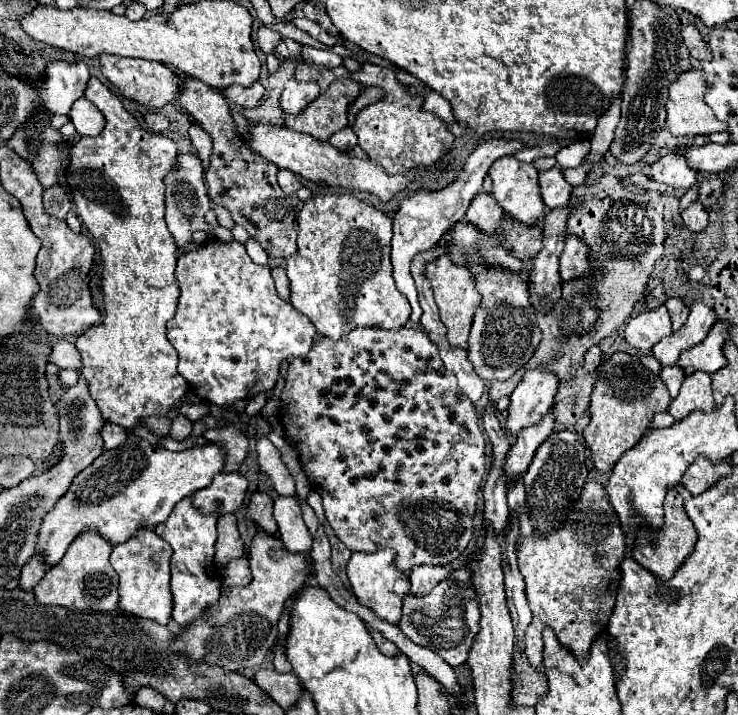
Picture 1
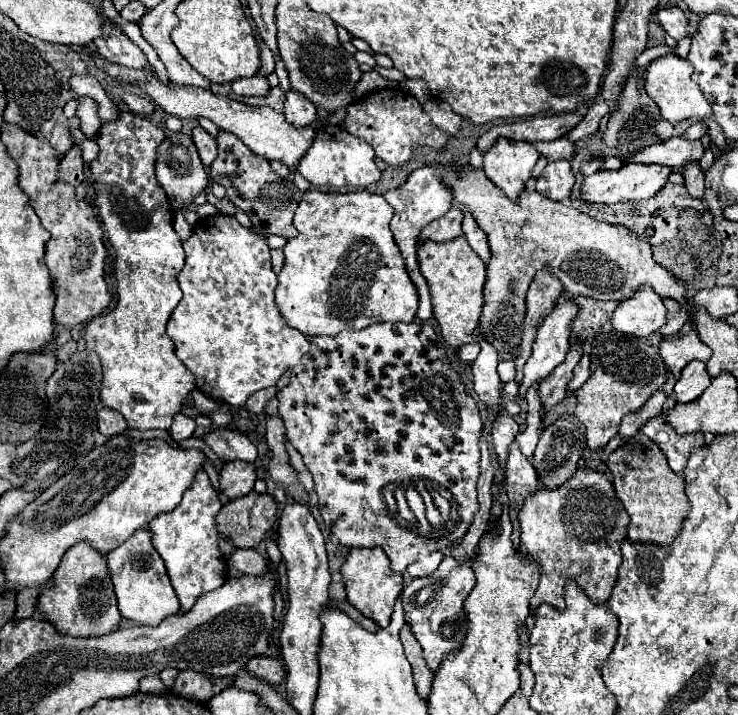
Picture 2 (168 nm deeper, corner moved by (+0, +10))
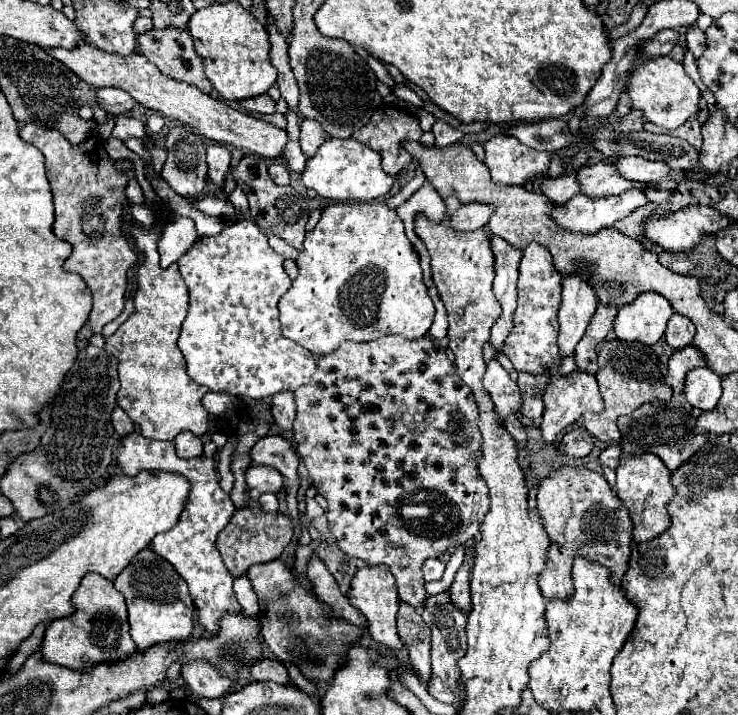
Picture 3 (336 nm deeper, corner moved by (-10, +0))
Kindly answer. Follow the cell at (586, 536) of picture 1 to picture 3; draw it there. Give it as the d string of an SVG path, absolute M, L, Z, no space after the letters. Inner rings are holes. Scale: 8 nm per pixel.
M564 467L542 479L538 489L538 513L550 537L548 565L540 575L540 591L548 601L568 601L572 597L572 563L576 557L586 557L592 563L604 565L610 571L610 581L620 585L620 577L628 569L634 523L628 509L618 501L608 481L584 467Z

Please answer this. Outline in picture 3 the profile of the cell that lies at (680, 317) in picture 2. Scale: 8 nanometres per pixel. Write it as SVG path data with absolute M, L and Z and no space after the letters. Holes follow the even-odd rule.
M674 313L670 317L670 323L668 323L668 329L666 329L666 343L672 347L672 349L680 349L680 347L686 347L692 343L694 339L694 333L696 333L696 327L694 323L680 315L680 313Z

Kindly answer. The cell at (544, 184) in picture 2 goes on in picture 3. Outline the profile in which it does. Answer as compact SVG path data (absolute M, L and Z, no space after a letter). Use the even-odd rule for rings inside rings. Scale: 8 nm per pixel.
M566 171L566 175L560 175L556 179L544 179L544 183L542 183L540 189L556 205L564 205L574 195L580 193L580 183L576 179L576 171Z

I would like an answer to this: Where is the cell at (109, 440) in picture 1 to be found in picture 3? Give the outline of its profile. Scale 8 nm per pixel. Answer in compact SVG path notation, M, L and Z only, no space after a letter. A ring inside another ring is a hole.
M116 407L114 413L112 413L112 425L114 425L118 437L124 437L124 435L128 435L128 433L134 431L134 425L130 423L128 415L120 407Z

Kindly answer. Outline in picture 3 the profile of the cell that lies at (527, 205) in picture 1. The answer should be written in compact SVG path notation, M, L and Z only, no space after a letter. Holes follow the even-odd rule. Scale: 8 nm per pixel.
M496 135L490 141L484 143L486 149L486 167L490 169L492 181L500 185L524 185L526 181L534 179L540 173L548 171L550 165L550 153L536 151L526 145L522 145L516 137L510 135Z

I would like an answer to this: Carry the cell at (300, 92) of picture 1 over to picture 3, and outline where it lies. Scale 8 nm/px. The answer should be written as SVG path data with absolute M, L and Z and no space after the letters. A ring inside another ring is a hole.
M304 119L300 127L300 147L306 157L314 157L318 147L324 143L326 131L314 119Z

